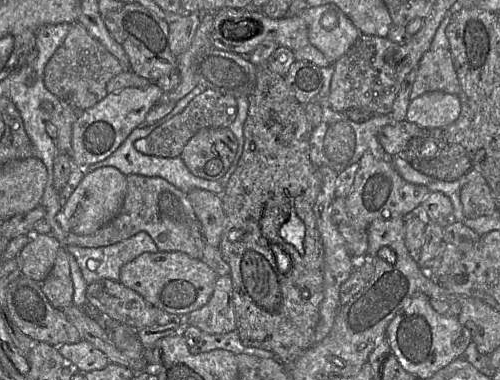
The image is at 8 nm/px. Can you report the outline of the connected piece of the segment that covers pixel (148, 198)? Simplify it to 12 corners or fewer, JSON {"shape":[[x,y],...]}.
{"shape":[[126,176],[120,212],[62,247],[103,247],[148,233],[158,251],[200,259],[187,193]]}

